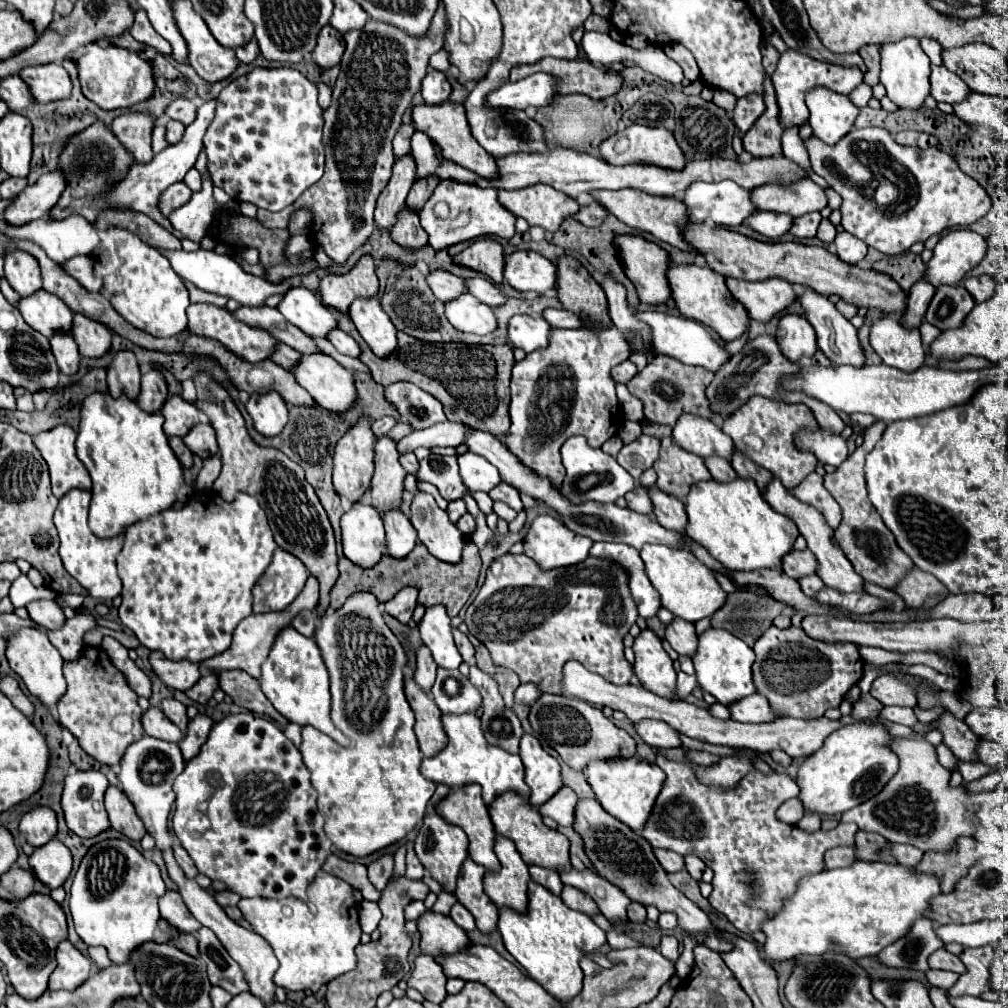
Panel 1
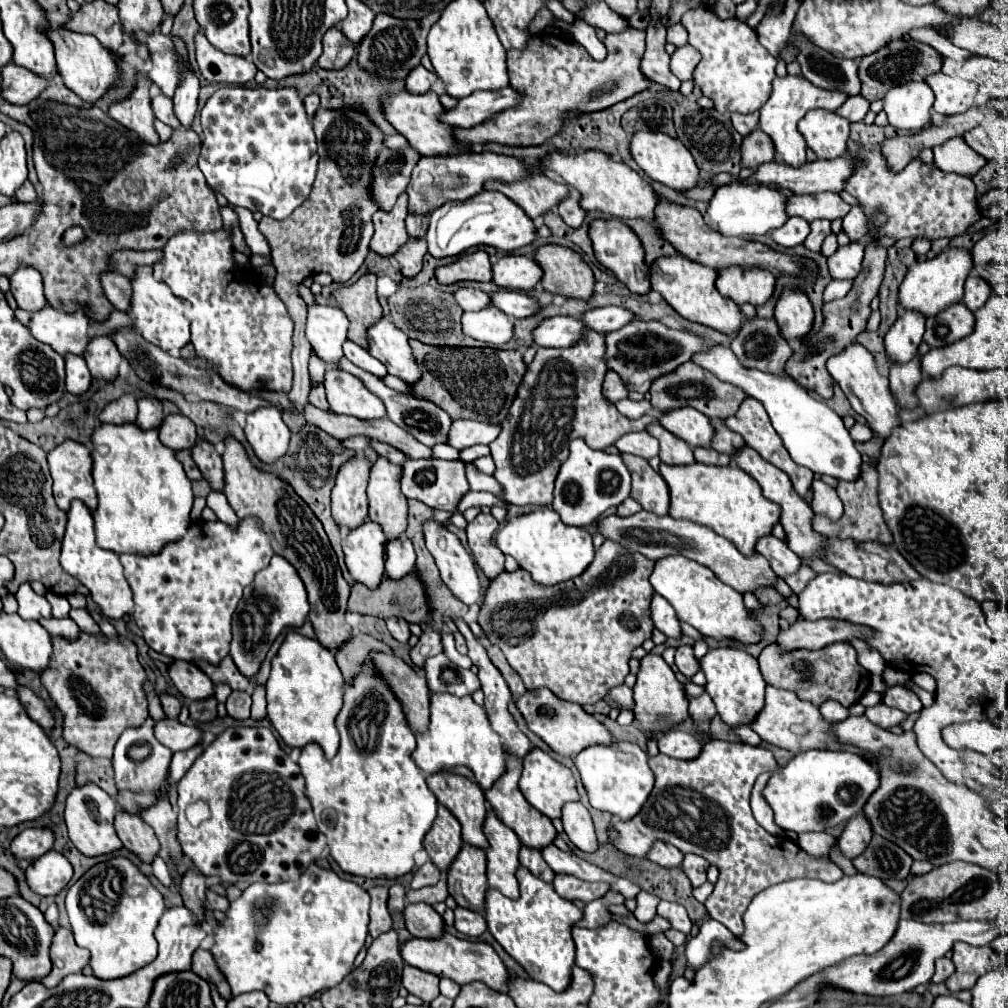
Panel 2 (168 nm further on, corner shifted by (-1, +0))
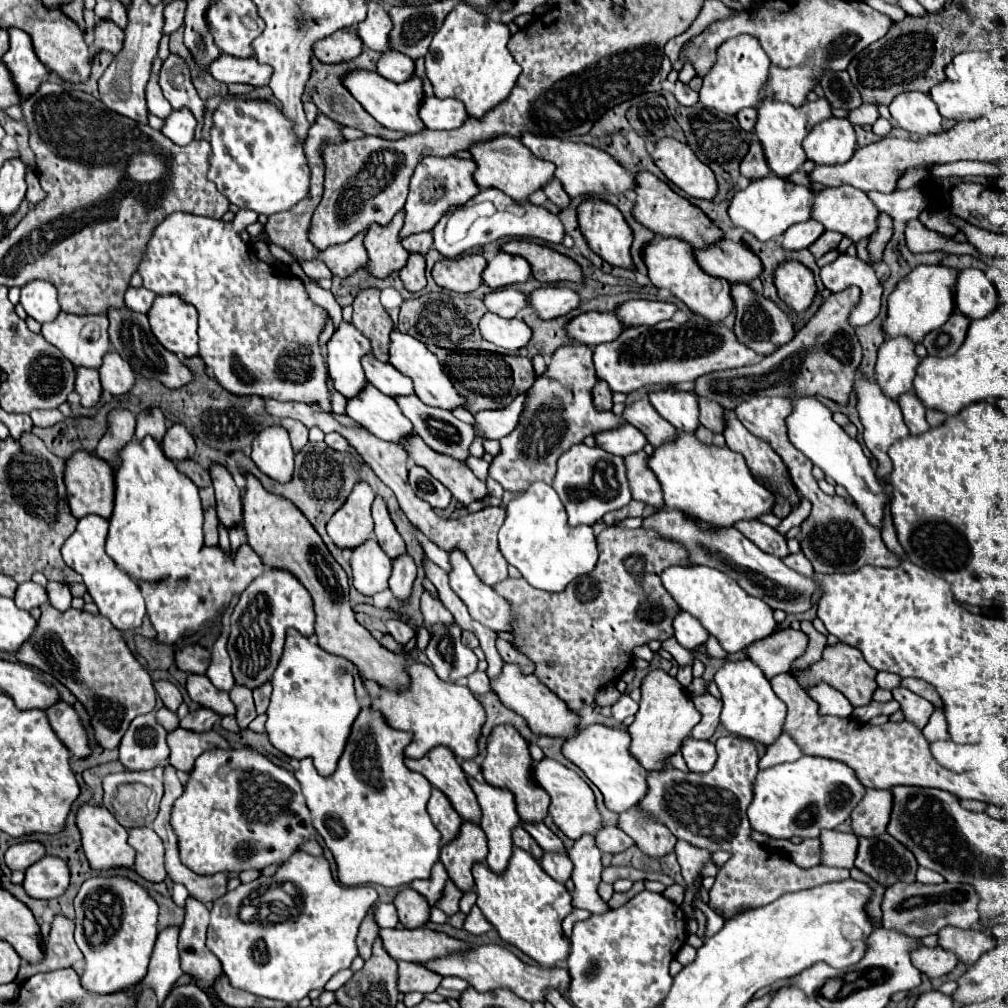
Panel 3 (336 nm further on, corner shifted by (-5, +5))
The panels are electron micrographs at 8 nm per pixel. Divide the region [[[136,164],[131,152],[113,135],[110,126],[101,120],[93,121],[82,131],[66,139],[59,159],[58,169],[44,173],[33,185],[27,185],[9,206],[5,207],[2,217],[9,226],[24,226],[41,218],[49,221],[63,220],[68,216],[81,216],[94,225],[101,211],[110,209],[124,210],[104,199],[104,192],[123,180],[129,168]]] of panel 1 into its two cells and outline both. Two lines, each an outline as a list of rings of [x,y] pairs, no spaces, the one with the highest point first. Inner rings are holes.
[[[101,120],[93,121],[91,125],[66,139],[66,144],[58,159],[58,169],[61,170],[66,182],[65,190],[45,218],[56,221],[78,215],[94,225],[101,211],[110,209],[126,211],[124,207],[119,207],[104,199],[103,195],[108,188],[123,180],[129,168],[135,164],[133,154],[128,152],[123,143],[113,135],[110,126],[106,126]]]
[[[61,170],[44,173],[33,185],[27,185],[9,206],[5,207],[2,217],[9,226],[24,226],[45,218],[57,204],[65,190],[66,182]]]

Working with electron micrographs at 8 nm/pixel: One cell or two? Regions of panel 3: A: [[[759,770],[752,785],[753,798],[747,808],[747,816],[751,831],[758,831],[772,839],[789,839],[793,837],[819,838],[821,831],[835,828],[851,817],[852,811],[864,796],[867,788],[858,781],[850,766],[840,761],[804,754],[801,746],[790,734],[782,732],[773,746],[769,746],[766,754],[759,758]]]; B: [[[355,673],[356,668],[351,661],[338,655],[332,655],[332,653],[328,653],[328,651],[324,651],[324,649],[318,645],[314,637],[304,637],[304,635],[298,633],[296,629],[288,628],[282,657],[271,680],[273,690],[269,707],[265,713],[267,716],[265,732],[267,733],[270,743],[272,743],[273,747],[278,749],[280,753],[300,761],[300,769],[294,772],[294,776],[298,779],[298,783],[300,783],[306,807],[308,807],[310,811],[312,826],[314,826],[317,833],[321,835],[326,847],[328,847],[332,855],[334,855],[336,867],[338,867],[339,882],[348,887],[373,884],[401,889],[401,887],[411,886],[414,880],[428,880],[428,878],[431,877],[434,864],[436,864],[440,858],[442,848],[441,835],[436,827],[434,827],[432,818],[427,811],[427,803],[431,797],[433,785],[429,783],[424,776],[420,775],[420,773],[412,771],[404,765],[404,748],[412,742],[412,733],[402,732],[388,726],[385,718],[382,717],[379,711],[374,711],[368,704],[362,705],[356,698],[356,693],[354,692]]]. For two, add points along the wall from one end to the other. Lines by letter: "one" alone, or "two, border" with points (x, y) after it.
A: two, border (805, 754), (795, 760), (781, 761), (778, 764), (759, 770)
B: two, border (364, 705), (352, 724), (333, 773), (322, 776), (307, 757), (300, 761)

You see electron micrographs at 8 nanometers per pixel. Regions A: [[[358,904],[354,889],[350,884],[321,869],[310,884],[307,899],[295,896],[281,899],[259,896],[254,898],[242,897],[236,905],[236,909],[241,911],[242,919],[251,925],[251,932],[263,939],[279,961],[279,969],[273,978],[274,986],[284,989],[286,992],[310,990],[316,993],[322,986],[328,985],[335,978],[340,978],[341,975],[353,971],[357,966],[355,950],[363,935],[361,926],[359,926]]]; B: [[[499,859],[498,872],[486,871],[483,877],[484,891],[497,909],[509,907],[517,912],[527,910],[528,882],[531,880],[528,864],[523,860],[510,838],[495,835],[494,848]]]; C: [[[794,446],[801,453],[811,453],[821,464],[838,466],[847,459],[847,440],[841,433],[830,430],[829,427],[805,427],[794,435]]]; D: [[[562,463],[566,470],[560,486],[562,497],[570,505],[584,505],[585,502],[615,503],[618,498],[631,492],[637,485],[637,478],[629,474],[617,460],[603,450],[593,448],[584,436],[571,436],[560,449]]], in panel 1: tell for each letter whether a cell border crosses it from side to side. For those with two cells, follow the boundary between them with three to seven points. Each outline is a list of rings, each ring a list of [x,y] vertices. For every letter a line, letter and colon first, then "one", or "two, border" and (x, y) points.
A: one
B: one
C: one
D: one

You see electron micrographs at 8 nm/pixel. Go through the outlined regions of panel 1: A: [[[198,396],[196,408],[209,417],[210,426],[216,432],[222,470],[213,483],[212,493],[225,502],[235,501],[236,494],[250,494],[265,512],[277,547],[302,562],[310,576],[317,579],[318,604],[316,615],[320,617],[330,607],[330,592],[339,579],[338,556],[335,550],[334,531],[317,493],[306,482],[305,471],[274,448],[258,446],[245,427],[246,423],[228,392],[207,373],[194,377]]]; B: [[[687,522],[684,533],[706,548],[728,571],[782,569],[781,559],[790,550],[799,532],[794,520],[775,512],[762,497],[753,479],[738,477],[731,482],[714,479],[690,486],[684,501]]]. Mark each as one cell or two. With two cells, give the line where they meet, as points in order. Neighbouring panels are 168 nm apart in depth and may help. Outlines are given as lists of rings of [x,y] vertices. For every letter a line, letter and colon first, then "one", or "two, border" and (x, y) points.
A: one
B: one

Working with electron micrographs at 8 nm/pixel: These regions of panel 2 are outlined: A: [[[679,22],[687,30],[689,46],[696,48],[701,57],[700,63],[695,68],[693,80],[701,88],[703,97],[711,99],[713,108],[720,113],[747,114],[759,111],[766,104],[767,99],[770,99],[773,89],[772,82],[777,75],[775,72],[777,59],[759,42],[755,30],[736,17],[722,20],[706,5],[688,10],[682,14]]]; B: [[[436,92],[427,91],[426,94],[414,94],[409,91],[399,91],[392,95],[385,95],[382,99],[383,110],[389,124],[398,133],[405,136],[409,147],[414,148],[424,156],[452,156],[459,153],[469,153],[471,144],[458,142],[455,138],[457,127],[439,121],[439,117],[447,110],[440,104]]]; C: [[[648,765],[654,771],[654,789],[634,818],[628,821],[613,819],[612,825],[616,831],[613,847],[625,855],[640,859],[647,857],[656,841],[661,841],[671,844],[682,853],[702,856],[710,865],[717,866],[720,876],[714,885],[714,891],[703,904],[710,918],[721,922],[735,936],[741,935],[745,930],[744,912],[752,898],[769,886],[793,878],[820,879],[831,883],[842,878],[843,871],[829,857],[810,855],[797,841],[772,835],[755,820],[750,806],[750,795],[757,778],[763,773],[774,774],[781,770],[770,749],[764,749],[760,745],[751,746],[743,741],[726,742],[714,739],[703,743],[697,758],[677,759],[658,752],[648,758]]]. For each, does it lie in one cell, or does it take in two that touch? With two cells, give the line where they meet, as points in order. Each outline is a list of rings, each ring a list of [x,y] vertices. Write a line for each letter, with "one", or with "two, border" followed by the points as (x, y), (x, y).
A: one
B: one
C: one

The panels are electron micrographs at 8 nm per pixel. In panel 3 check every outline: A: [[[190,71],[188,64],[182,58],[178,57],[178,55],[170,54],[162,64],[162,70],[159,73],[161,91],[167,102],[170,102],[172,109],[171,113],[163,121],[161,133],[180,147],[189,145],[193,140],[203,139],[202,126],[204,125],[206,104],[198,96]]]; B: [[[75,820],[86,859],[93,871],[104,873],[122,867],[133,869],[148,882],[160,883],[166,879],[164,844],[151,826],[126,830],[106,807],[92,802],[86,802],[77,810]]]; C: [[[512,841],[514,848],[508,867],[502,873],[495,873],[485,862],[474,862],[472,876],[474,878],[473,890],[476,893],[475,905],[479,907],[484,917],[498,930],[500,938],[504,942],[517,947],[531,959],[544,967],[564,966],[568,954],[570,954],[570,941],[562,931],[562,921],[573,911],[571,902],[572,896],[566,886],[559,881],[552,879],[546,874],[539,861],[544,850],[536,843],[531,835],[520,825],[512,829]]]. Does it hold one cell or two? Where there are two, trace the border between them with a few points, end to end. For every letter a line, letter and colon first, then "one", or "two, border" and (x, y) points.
A: two, border (172, 110), (186, 108), (192, 114), (196, 122), (193, 131), (194, 139)
B: two, border (129, 830), (126, 839), (135, 853), (133, 868)
C: two, border (514, 846), (523, 848), (538, 862)

